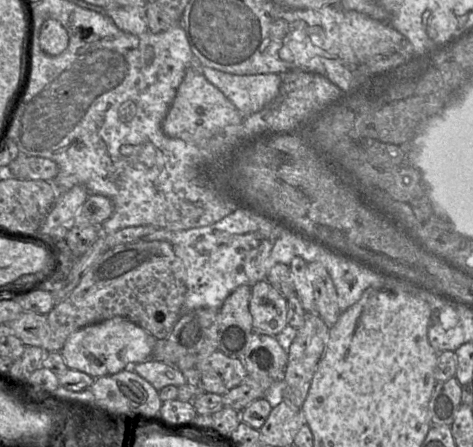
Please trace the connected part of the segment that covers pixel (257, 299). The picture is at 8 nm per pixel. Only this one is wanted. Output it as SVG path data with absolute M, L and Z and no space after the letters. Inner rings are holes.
M266 279L251 287L249 311L255 332L276 336L288 327L287 299Z

